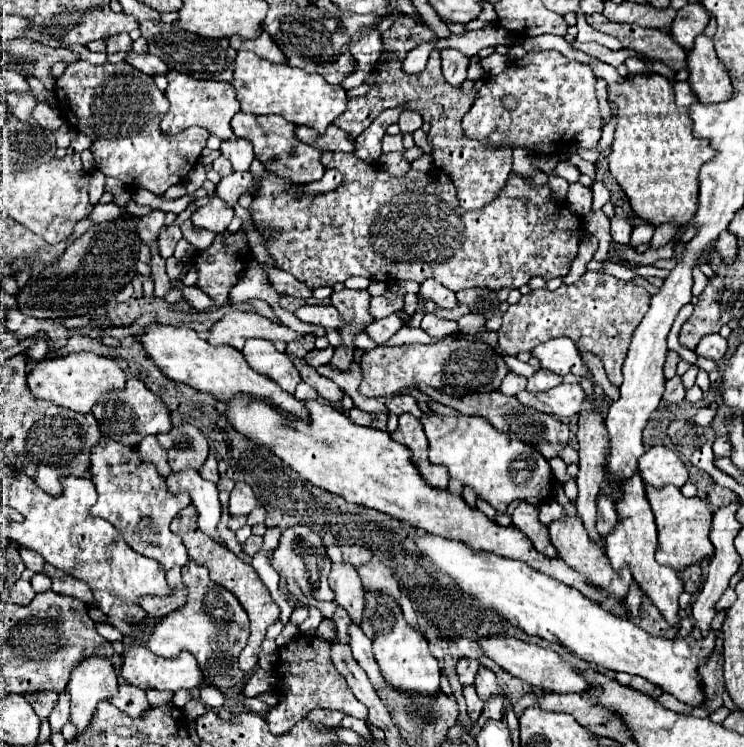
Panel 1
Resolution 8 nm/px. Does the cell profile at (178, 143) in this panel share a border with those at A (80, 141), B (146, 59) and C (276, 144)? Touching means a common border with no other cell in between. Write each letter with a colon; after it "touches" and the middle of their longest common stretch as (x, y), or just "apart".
A: touches (86, 135)
B: touches (138, 69)
C: apart

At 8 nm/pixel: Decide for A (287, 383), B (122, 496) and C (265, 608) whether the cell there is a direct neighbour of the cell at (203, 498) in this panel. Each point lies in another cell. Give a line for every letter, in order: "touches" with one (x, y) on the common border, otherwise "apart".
A: apart
B: touches (177, 492)
C: touches (200, 527)

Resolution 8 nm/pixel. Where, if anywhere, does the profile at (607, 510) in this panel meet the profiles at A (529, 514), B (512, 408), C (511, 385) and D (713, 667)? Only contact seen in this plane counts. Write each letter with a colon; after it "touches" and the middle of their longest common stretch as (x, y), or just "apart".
A: apart
B: apart
C: apart
D: apart

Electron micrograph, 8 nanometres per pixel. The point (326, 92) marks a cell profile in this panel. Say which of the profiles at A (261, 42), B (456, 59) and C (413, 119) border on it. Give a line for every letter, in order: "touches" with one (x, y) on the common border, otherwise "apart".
A: touches (262, 57)
B: apart
C: apart

